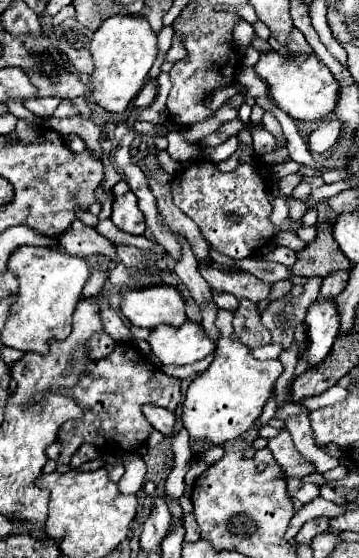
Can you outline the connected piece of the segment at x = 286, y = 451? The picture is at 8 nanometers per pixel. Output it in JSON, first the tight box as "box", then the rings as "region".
{"box":[269,429,315,477],"region":[[[281,429],[279,435],[269,439],[269,451],[273,453],[275,461],[283,467],[283,473],[287,477],[303,477],[309,473],[315,473],[315,467],[311,461],[303,461],[301,453],[293,447],[291,435],[287,429]]]}

